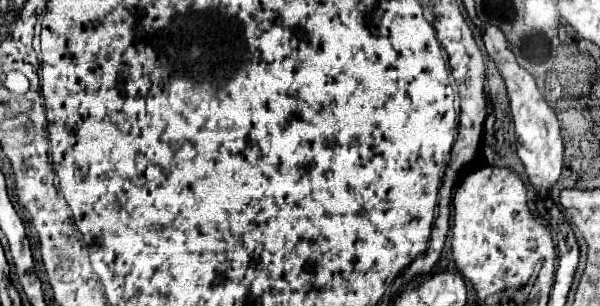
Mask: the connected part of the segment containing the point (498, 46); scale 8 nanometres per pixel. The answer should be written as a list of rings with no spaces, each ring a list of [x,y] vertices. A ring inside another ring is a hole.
[[[485,25],[483,27],[483,43],[507,85],[509,109],[513,115],[513,125],[515,125],[515,135],[517,135],[517,155],[523,161],[529,183],[537,189],[537,193],[549,191],[551,185],[559,179],[561,167],[563,167],[563,137],[559,131],[559,121],[557,121],[553,109],[543,99],[541,91],[537,89],[533,75],[527,73],[523,67],[519,67],[519,63],[515,61],[515,55],[511,51],[503,31],[495,25]]]

